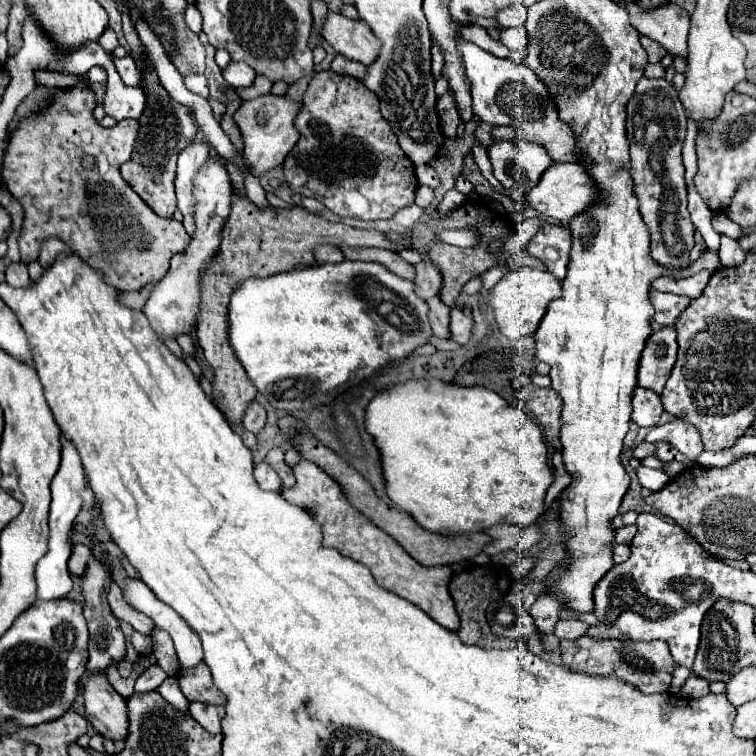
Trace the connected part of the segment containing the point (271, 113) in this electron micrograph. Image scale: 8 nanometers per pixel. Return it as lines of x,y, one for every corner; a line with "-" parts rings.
266,93
266,95
260,95
256,99
242,101
238,111
234,113
234,121
242,133
242,139
244,139
244,151
242,151
244,163
248,165
248,169
256,177
266,173
272,167
282,165
286,155
298,143
300,131
296,129
294,119
300,113
300,109
302,109
302,101
294,101
288,95

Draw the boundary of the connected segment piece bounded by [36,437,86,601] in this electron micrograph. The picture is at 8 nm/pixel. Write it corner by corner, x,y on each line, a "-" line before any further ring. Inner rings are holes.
62,437
62,463
60,463
60,469
58,469
56,477
52,479
48,553
36,563
36,583
38,583
36,599
40,599
40,601
52,601
52,599
66,597
72,589
72,577
70,577
70,571
68,571
68,559
70,559
70,553
72,553
70,533
72,533
74,517
78,515
78,511
82,507
82,491
84,489
86,489
86,481
84,481
84,469
82,469
78,451
72,447
72,443
66,443
66,439

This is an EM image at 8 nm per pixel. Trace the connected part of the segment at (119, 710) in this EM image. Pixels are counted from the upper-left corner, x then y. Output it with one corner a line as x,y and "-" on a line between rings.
90,673
82,679
80,687
88,723
92,723
98,733
112,741
124,739
128,735
126,699
116,693
106,673

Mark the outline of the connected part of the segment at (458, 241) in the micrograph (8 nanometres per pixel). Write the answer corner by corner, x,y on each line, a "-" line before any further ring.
448,229
444,233
440,233
440,237
446,241
446,243
452,243
452,245
458,245
458,247
470,247
472,243
478,243
478,233
472,231
472,229

